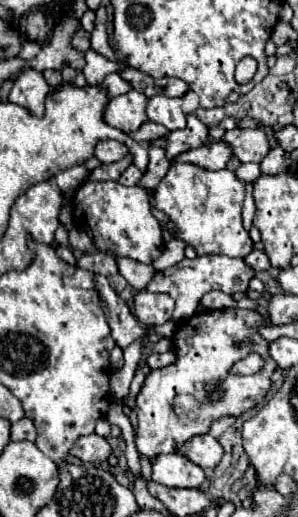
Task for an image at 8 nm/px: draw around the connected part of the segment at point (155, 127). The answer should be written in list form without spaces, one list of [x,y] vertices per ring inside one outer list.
[[[146,122],[138,128],[138,132],[132,134],[132,138],[136,142],[152,142],[152,140],[158,140],[162,136],[168,136],[168,128],[162,126],[162,124],[156,124],[156,122]]]

